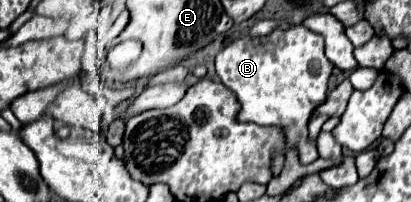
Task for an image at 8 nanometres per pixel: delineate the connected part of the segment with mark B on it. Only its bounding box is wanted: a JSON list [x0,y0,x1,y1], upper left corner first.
[216,25,334,177]

